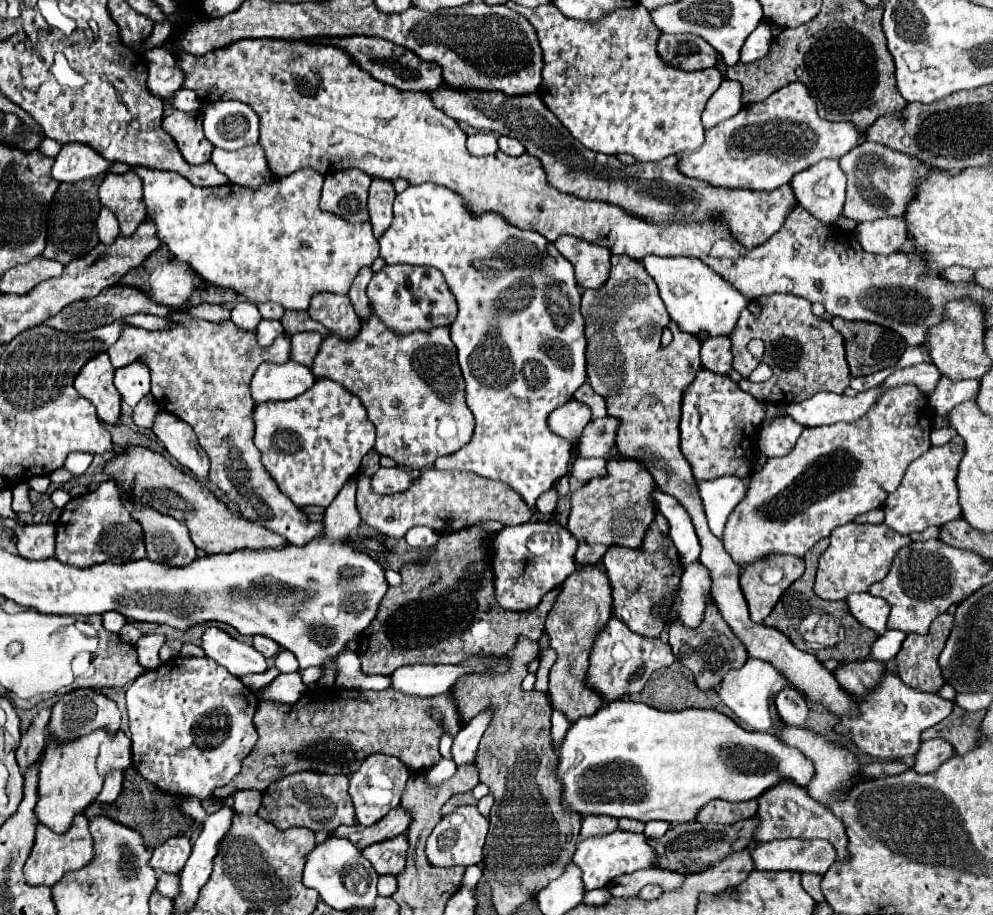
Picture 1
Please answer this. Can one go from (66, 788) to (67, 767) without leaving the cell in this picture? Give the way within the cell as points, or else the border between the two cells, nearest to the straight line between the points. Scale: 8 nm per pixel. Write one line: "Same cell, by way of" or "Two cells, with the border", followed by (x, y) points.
Same cell, by way of (63, 778)

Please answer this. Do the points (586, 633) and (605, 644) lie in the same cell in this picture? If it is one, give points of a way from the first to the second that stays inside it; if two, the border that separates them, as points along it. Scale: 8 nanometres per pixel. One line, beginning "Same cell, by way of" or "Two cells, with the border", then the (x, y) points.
Two cells, with the border (603, 702), (603, 699), (597, 693), (586, 687), (585, 680), (592, 645), (598, 633), (601, 633), (602, 629), (606, 627), (608, 619), (613, 616)

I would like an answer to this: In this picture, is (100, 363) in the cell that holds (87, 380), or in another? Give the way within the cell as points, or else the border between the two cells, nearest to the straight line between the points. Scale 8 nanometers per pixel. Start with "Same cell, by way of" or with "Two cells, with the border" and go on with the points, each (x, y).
Same cell, by way of (96, 372)

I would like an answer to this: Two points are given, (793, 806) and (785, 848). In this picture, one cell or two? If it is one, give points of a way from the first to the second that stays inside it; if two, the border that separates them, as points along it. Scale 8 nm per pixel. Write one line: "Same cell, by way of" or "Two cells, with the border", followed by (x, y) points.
Two cells, with the border (752, 847), (767, 843), (768, 841), (787, 838), (819, 839), (827, 841), (836, 850), (836, 862)

